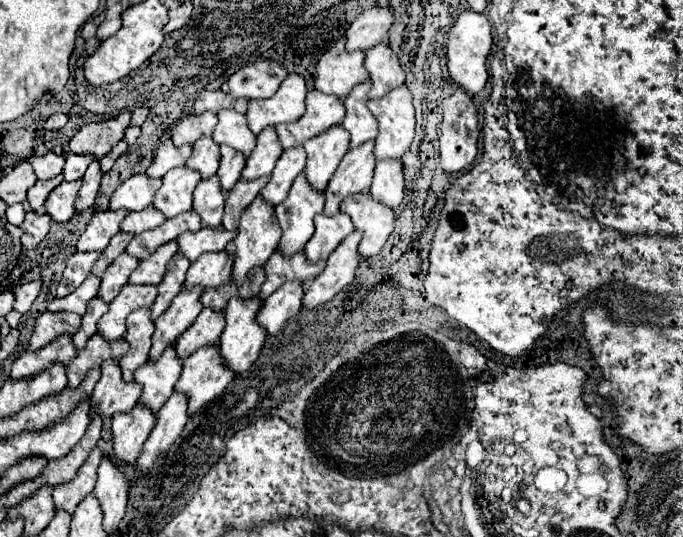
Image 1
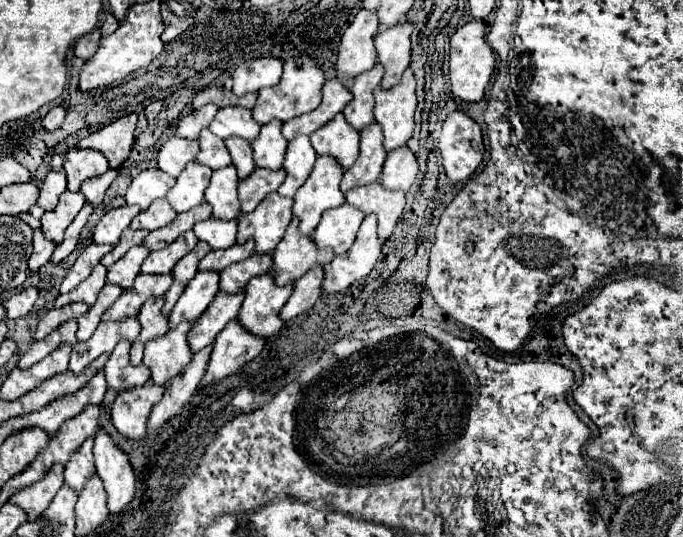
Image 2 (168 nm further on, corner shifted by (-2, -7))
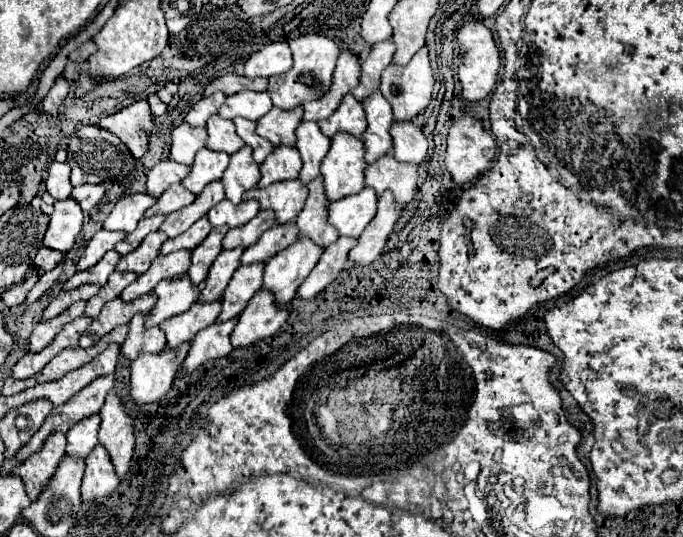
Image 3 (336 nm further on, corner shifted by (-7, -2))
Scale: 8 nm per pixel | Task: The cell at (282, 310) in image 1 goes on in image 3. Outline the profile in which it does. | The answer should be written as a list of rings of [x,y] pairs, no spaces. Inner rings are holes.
[[[340,236],[336,242],[332,242],[328,250],[324,250],[320,262],[312,268],[312,272],[302,282],[296,294],[300,298],[314,298],[318,292],[322,292],[340,274],[340,270],[348,260],[348,252],[350,248],[356,246],[356,242],[358,242],[356,238],[348,238],[348,236]]]

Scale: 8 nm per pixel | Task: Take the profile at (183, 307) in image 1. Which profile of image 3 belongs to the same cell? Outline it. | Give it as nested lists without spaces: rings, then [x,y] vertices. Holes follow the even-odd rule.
[[[238,246],[238,248],[232,248],[232,250],[222,250],[222,254],[216,258],[216,262],[212,264],[212,270],[208,272],[208,278],[206,278],[206,288],[202,290],[200,298],[198,300],[204,300],[204,302],[214,302],[218,300],[232,274],[236,272],[236,268],[240,266],[240,256],[242,256],[244,248]]]

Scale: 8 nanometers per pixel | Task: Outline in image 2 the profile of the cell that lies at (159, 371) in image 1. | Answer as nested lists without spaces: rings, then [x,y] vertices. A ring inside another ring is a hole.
[[[183,323],[183,327],[165,333],[159,341],[147,343],[143,365],[151,371],[151,381],[155,385],[165,385],[191,361],[191,351],[187,351],[189,329],[191,323]]]

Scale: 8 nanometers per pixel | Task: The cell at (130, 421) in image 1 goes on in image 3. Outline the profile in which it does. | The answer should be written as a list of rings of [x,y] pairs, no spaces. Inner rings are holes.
[[[190,342],[180,344],[180,348],[166,346],[158,354],[140,354],[132,366],[130,366],[130,392],[138,406],[150,404],[158,398],[162,398],[172,382],[174,376],[184,362],[186,354],[190,350]]]

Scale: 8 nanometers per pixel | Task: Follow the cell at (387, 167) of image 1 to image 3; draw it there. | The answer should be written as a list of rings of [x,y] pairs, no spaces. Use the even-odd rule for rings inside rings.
[[[394,122],[390,128],[394,140],[394,156],[400,162],[422,162],[428,152],[428,142],[422,130],[410,122]]]

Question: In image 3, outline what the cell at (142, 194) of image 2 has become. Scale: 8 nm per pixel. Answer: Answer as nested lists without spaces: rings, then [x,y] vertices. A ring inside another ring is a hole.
[[[160,160],[150,172],[148,172],[148,194],[158,198],[162,194],[162,190],[166,190],[170,184],[182,182],[186,176],[190,174],[190,166],[178,164],[174,160]]]

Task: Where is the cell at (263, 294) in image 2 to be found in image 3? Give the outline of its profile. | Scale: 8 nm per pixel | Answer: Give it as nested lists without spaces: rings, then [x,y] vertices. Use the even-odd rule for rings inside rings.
[[[304,236],[270,258],[264,270],[264,288],[274,292],[280,306],[292,302],[292,298],[296,296],[296,288],[318,264],[322,252],[322,246],[314,244],[308,236]]]

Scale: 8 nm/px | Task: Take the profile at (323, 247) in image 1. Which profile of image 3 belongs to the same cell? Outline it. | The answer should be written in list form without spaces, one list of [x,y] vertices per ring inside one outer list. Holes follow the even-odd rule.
[[[362,188],[358,194],[350,194],[346,198],[330,202],[330,224],[342,236],[358,238],[368,222],[376,214],[376,190]]]

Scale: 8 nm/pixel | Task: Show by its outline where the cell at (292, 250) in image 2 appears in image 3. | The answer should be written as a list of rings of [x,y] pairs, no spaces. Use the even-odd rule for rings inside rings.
[[[314,178],[308,188],[308,200],[304,210],[298,214],[296,224],[300,228],[300,236],[310,236],[316,244],[326,248],[328,244],[336,242],[338,230],[328,224],[328,198],[324,194],[324,178]]]

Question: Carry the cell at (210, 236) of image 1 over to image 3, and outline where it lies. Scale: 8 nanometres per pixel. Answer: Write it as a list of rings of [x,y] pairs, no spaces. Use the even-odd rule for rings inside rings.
[[[224,198],[208,212],[208,218],[212,226],[236,228],[250,222],[258,212],[260,212],[260,204],[256,200],[242,200],[240,204],[232,204],[228,198]]]

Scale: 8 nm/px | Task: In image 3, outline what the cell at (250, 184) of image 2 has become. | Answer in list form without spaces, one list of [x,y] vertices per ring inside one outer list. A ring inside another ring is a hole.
[[[284,144],[274,148],[274,152],[260,166],[260,172],[262,172],[262,178],[258,182],[260,188],[272,182],[298,178],[302,170],[302,158],[300,158],[300,152],[296,152],[294,148],[296,146],[284,146]]]

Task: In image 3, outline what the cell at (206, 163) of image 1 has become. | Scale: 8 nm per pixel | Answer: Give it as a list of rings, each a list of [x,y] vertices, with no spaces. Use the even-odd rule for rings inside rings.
[[[220,114],[210,116],[206,128],[208,128],[206,146],[208,146],[210,150],[222,150],[222,152],[234,154],[234,152],[238,152],[238,150],[244,146],[242,138],[236,134],[234,122],[222,118]]]

